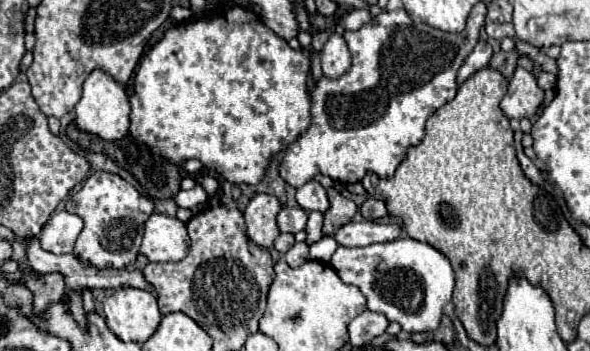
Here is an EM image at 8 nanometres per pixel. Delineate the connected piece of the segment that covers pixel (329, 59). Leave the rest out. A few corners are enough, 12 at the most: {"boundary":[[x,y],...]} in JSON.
{"boundary":[[332,33],[320,63],[330,79],[348,71],[352,57],[342,35]]}

